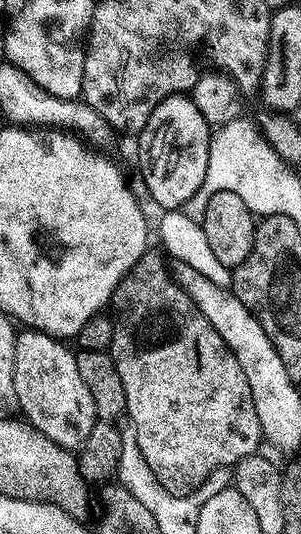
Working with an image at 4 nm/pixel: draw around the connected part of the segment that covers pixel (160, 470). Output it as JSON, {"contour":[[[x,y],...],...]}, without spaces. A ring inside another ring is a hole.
{"contour":[[[147,249],[140,257],[140,261],[136,261],[134,268],[122,278],[120,285],[114,291],[114,296],[110,298],[108,307],[112,312],[114,332],[109,352],[114,359],[116,373],[120,373],[120,385],[124,385],[124,397],[126,398],[124,415],[127,420],[130,418],[129,430],[136,437],[136,445],[140,449],[143,461],[148,465],[148,469],[152,469],[156,481],[160,481],[160,485],[168,489],[168,493],[187,495],[189,491],[195,491],[202,484],[202,479],[208,477],[212,469],[233,468],[234,464],[240,462],[244,457],[255,454],[259,450],[258,443],[261,444],[263,438],[260,417],[256,417],[256,405],[252,405],[252,389],[248,389],[248,380],[244,377],[244,369],[240,369],[240,361],[236,361],[232,349],[224,345],[224,337],[220,337],[220,333],[212,329],[208,317],[204,317],[204,313],[196,309],[188,293],[180,289],[180,285],[174,280],[171,268],[168,263],[165,263],[167,260],[158,251],[157,253],[154,252],[154,249]]]}

